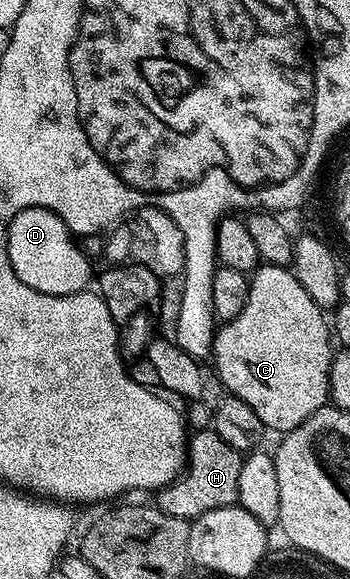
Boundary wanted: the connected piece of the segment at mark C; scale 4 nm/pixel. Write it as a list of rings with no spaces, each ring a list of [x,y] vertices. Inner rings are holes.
[[[262,263],[252,273],[247,294],[247,306],[239,318],[224,321],[216,329],[211,353],[212,367],[220,378],[224,391],[231,396],[243,398],[255,414],[265,423],[266,429],[284,434],[295,430],[311,414],[326,407],[329,400],[329,362],[333,358],[334,349],[331,344],[331,328],[327,323],[326,313],[299,286],[292,271],[288,267],[280,268],[274,264]]]

